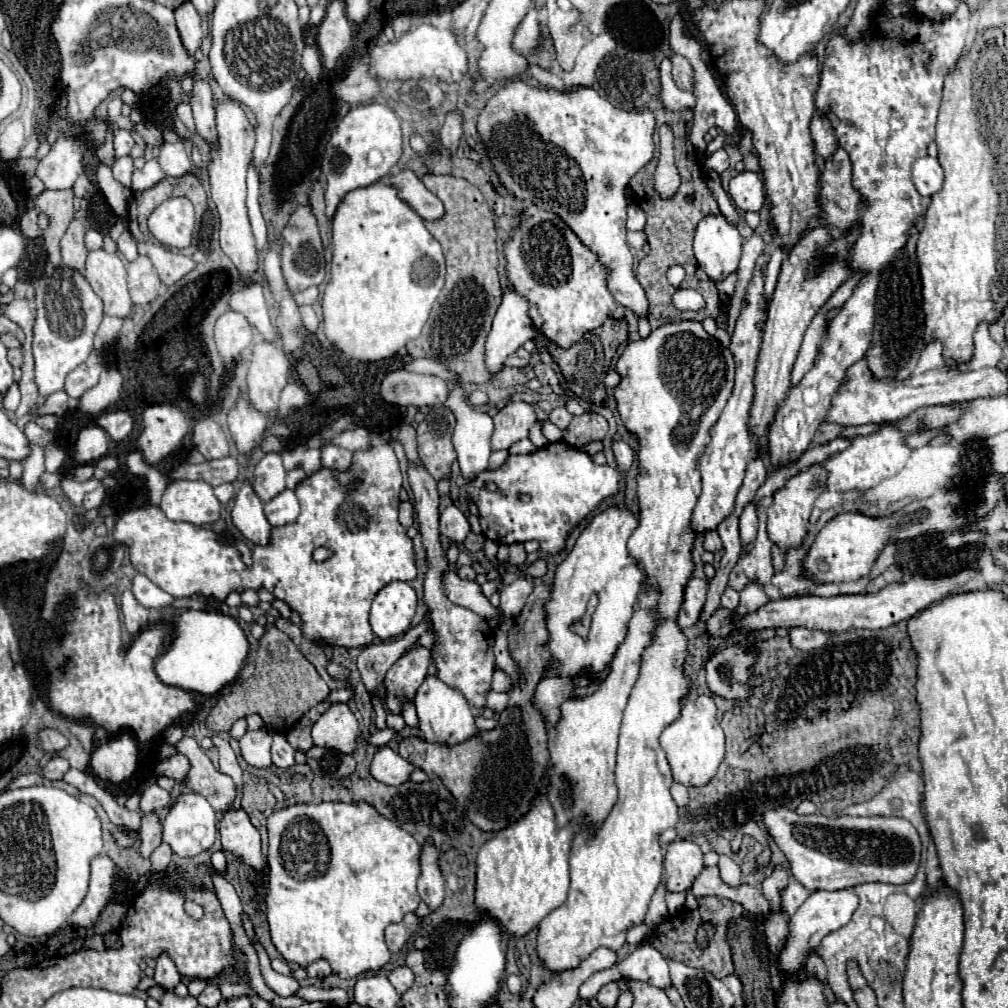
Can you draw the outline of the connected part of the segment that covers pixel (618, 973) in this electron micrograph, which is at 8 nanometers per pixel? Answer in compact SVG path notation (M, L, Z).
M648 942L636 946L624 960L616 962L612 968L596 972L580 986L580 998L590 1000L598 994L598 990L612 982L612 980L642 980L656 988L668 988L670 976L668 976L668 964L666 958Z

